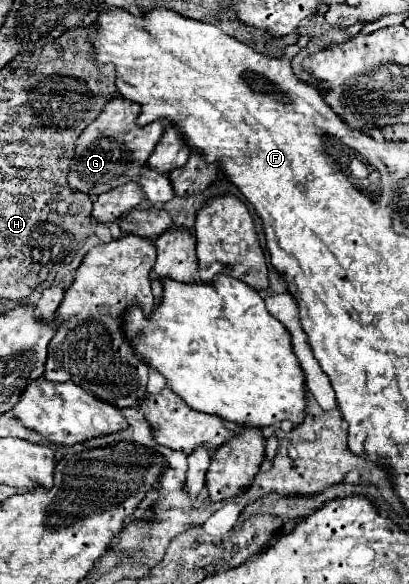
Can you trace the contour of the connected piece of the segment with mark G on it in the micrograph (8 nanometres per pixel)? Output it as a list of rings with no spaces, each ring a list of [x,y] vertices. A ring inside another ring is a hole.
[[[114,97],[106,103],[98,119],[90,123],[82,135],[78,137],[76,151],[72,157],[72,165],[68,169],[68,185],[74,191],[82,191],[86,195],[100,195],[104,191],[110,191],[114,187],[120,187],[128,183],[132,177],[140,175],[140,167],[146,165],[150,153],[154,151],[162,131],[164,123],[154,121],[146,127],[136,125],[140,107],[136,103],[130,103],[122,97]]]

